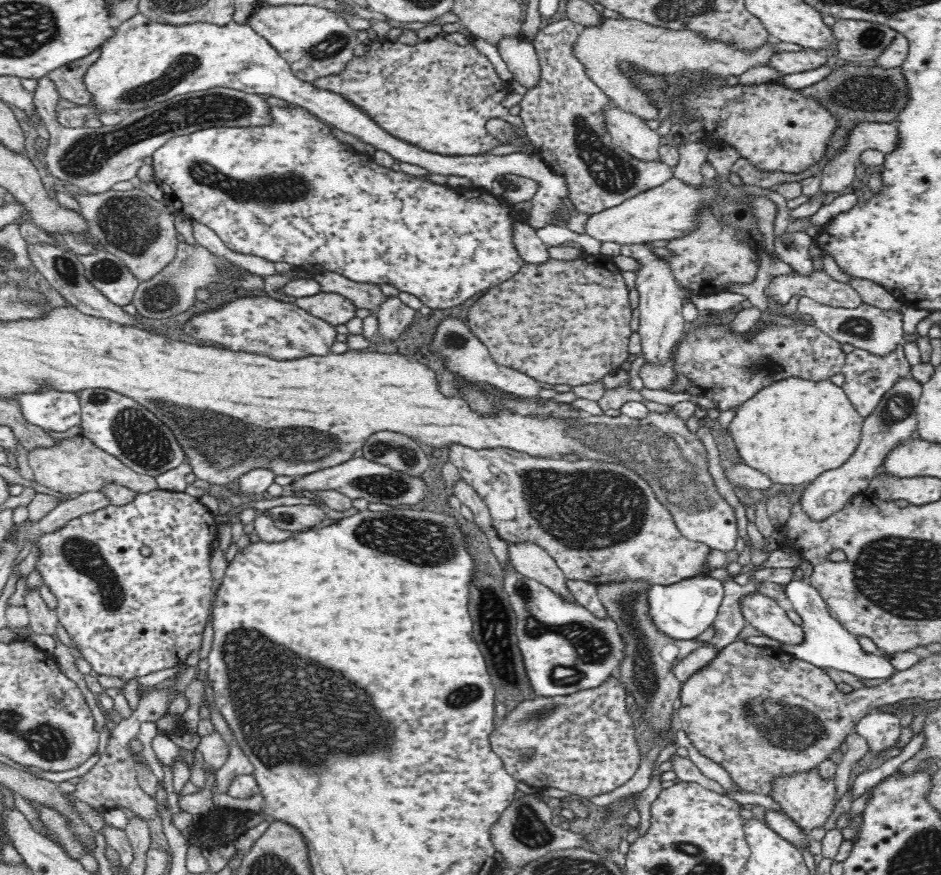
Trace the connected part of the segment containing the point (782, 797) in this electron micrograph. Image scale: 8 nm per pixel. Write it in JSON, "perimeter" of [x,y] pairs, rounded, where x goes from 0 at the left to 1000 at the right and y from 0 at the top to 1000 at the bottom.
{"perimeter":[[[869,877],[850,882],[831,883],[817,894],[817,911],[828,919],[828,923],[844,936],[858,951],[874,946],[886,930],[891,919],[891,902],[887,888],[876,889]]]}

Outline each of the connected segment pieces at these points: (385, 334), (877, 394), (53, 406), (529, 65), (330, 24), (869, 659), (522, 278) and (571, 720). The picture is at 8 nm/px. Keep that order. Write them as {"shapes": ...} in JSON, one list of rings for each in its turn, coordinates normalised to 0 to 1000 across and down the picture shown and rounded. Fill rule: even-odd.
{"shapes":[[[[423,339],[409,341],[409,344],[399,354],[402,366],[401,382],[408,391],[421,391],[425,382],[438,369],[443,354],[427,346]]],[[[959,393],[954,395],[954,400],[950,400],[948,405],[942,407],[933,407],[925,405],[919,400],[912,398],[898,405],[894,426],[897,430],[897,438],[894,440],[903,459],[908,462],[908,466],[917,475],[921,477],[929,471],[937,454],[950,439],[954,439],[959,432],[968,430],[968,416],[962,408]]],[[[51,443],[49,448],[43,448],[43,450],[19,450],[17,457],[23,465],[23,472],[26,472],[28,480],[47,491],[70,494],[70,491],[86,482],[84,455],[77,448],[60,448]]],[[[552,39],[533,41],[526,55],[545,83],[545,90],[561,102],[572,95],[574,71],[565,49],[559,48]]],[[[281,3],[281,7],[273,7],[266,21],[266,33],[270,38],[281,43],[287,53],[295,58],[295,62],[304,69],[309,77],[311,85],[319,89],[321,94],[334,94],[342,87],[349,85],[359,85],[368,78],[376,65],[376,55],[382,50],[377,35],[370,30],[363,18],[351,13],[350,10],[328,7],[326,5],[298,5],[290,7],[287,3]]],[[[842,662],[834,667],[834,683],[837,686],[838,695],[846,699],[852,707],[851,719],[853,720],[852,734],[848,736],[833,736],[827,738],[827,743],[838,746],[846,753],[850,753],[865,761],[878,765],[888,765],[914,775],[948,775],[953,769],[952,763],[945,753],[937,752],[934,747],[922,747],[915,742],[911,728],[903,725],[893,714],[884,703],[874,680],[857,662]]],[[[621,289],[608,298],[593,298],[584,295],[580,302],[558,301],[545,318],[519,330],[519,334],[498,352],[496,357],[497,368],[501,371],[501,379],[518,395],[520,406],[525,410],[525,414],[546,423],[550,422],[581,441],[591,439],[606,439],[608,441],[627,439],[640,433],[644,427],[657,424],[661,414],[667,410],[667,390],[673,381],[670,374],[672,355],[670,354],[670,346],[667,346],[668,333],[663,326],[660,309],[651,301],[648,293],[639,289],[634,291]]],[[[654,767],[640,782],[629,786],[608,793],[570,794],[566,799],[549,802],[545,808],[538,809],[533,821],[525,821],[525,830],[518,841],[521,855],[548,894],[557,894],[571,903],[593,901],[623,913],[650,905],[676,885],[682,870],[674,824],[665,808],[665,795],[665,783],[661,781],[658,768]]]]}

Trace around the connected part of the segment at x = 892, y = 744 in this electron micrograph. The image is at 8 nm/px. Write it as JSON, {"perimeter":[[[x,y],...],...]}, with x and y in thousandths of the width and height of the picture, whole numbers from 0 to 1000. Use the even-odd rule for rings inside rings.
{"perimeter":[[[927,810],[912,824],[909,835],[920,845],[925,859],[931,864],[954,853],[959,827],[952,815]]]}

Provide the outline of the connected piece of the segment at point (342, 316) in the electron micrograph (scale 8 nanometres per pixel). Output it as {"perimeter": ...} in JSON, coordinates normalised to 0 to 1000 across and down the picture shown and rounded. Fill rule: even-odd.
{"perimeter":[[[344,334],[316,341],[312,347],[353,370],[353,373],[368,370],[372,363],[376,363],[376,357],[379,353],[374,345],[368,343],[365,338]]]}

